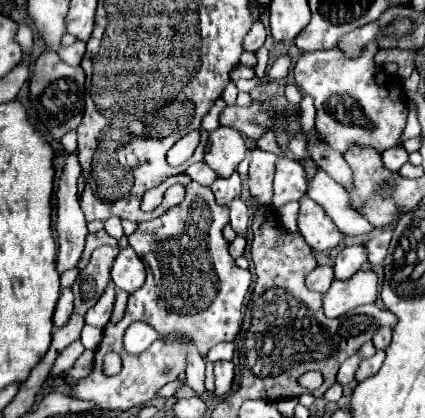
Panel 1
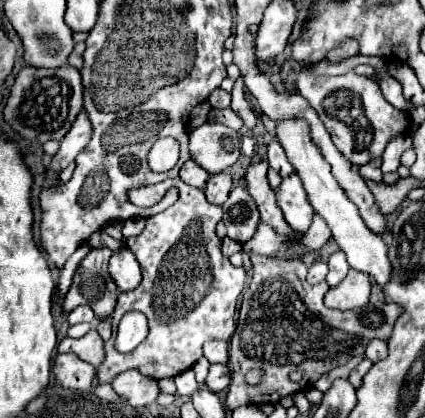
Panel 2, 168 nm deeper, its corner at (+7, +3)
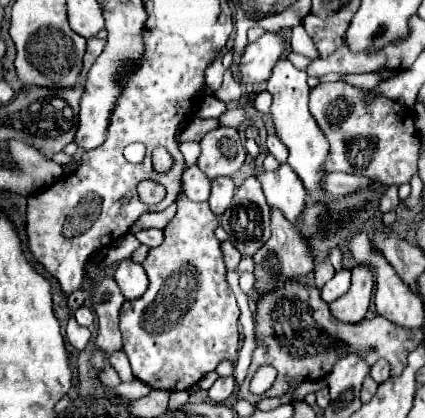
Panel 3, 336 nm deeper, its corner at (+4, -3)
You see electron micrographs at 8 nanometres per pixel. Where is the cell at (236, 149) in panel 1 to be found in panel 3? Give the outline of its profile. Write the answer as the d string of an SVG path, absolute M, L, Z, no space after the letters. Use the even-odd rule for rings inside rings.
M214 128L210 130L202 142L202 154L198 158L198 166L200 170L208 176L208 178L218 178L218 176L234 176L240 166L244 164L244 158L246 158L246 150L242 146L242 138L238 134L236 128Z

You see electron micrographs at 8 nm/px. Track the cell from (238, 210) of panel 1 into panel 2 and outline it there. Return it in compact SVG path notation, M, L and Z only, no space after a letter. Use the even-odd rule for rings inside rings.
M243 184L235 186L223 204L223 222L229 238L241 244L253 238L259 222L259 210Z

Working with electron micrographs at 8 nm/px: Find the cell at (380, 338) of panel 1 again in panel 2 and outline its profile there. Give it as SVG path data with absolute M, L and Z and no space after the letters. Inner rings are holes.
M371 340L367 350L365 350L365 356L371 360L371 362L379 362L387 356L387 342L385 340Z

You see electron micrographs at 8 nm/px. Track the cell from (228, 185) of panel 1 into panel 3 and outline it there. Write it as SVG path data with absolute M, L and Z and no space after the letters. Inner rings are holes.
M214 178L212 180L212 194L210 194L208 204L216 216L224 214L224 210L228 208L228 204L234 196L234 190L236 190L236 186L234 186L232 178Z

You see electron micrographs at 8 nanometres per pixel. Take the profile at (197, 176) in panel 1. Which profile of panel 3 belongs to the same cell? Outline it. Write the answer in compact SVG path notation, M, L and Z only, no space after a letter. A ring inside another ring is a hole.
M190 166L184 170L184 194L194 202L206 202L210 196L210 178L198 168Z

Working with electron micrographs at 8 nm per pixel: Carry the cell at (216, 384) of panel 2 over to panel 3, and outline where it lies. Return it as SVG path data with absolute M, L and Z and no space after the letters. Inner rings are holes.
M228 376L228 378L218 378L214 382L214 386L208 390L208 396L212 402L224 402L228 400L236 390L236 382L234 382L234 376Z

